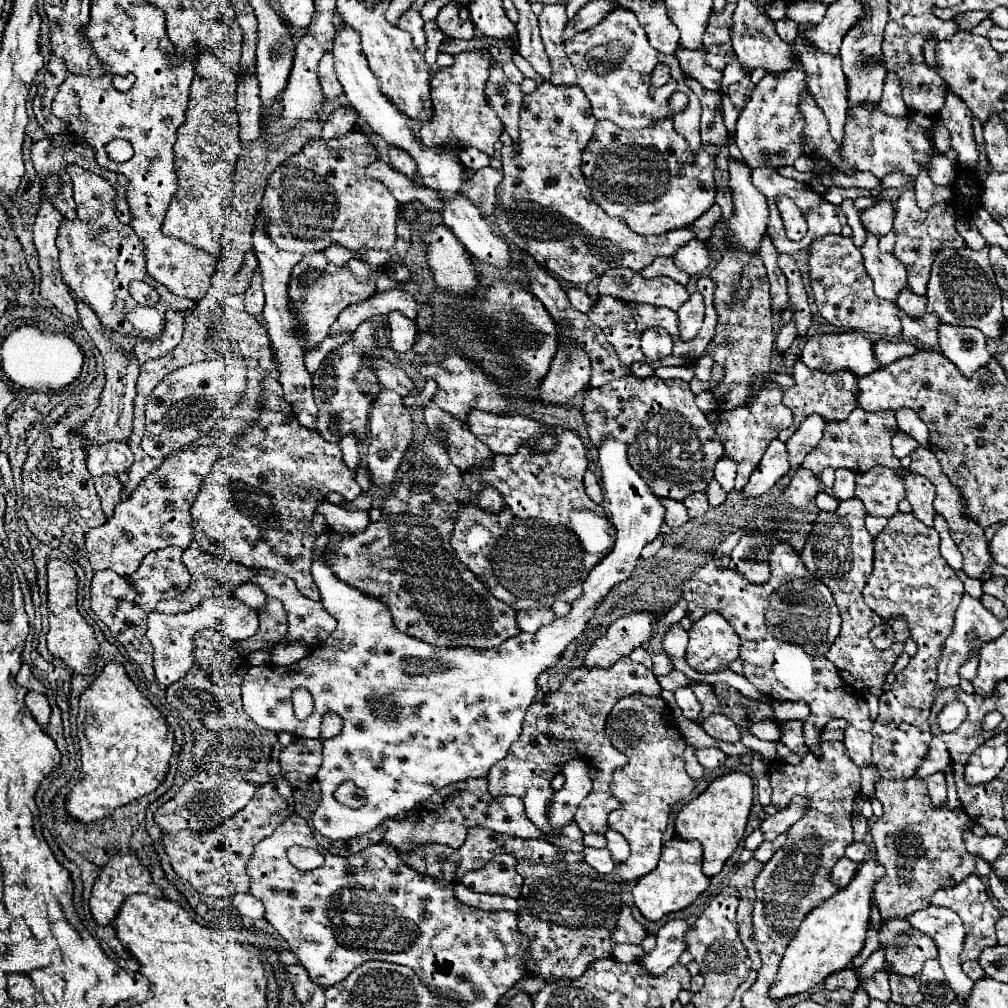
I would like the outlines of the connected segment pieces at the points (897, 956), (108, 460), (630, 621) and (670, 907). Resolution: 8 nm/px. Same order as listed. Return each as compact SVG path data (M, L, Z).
M893 918L879 930L879 942L887 950L887 966L901 976L917 976L929 958L937 958L933 940L927 934L917 934L907 920Z
M125 440L87 446L87 468L91 476L101 476L101 474L117 476L121 472L127 472L131 464L133 464L133 454Z
M633 612L617 618L605 636L595 640L583 660L585 668L609 668L619 658L629 656L631 650L643 646L653 634L653 616L647 612Z
M679 836L665 842L659 866L653 872L645 874L645 878L639 878L633 888L633 900L635 900L637 908L641 910L641 914L647 920L659 920L663 914L677 912L677 910L683 910L689 904L693 904L693 900L701 892L705 892L711 882L711 878L707 874L703 874L701 862L703 862L701 842L681 840Z

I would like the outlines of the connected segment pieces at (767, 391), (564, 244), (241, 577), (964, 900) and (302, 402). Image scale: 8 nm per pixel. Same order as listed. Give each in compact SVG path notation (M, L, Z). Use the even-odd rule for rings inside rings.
M767 372L763 378L763 386L755 392L753 398L749 398L745 404L733 408L733 410L719 410L719 422L715 424L715 432L723 444L723 456L733 458L737 462L737 478L735 478L735 490L741 492L745 482L749 482L749 474L757 468L757 462L761 462L769 442L777 438L779 430L791 426L793 416L787 406L783 406L783 386L777 384L771 376L775 372Z
M545 82L539 84L535 92L525 94L523 98L519 140L507 148L501 148L503 180L497 186L495 218L503 236L517 248L529 252L543 268L559 274L563 280L573 284L587 284L613 266L625 266L633 272L639 272L649 262L653 262L653 258L671 256L681 244L695 238L695 232L691 228L671 230L659 236L635 234L619 218L609 218L601 210L601 206L597 206L597 202L589 198L585 178L581 178L581 150L593 138L595 122L597 120L591 114L589 100L579 86L557 88L551 82Z
M187 548L187 550L183 552L183 564L187 566L187 570L189 570L189 574L191 574L191 584L189 584L189 588L187 588L181 596L177 596L177 598L173 598L173 600L160 601L159 604L157 604L157 612L163 612L163 614L189 612L189 610L197 608L201 600L211 598L211 596L231 594L237 586L241 586L241 584L245 584L245 582L249 582L249 580L255 578L255 572L253 572L253 570L247 570L245 566L239 566L237 562L225 564L225 562L219 562L217 558L211 560L211 554L203 552L201 548Z
M971 874L969 878L965 878L955 888L937 890L931 898L931 904L933 906L947 906L947 908L955 910L961 916L961 920L965 924L965 944L963 944L963 952L961 952L961 962L977 960L983 948L997 944L995 922L1001 918L1001 912L993 906L991 898L987 896L987 888L985 888L985 884L981 882L981 878L977 874Z
M263 220L255 226L253 250L257 254L259 270L261 270L261 276L263 276L263 290L265 290L263 318L267 322L267 334L271 338L275 354L277 354L279 382L281 382L281 386L285 390L285 400L291 402L291 408L293 408L293 412L295 412L297 421L301 426L315 428L315 424L317 424L317 406L313 402L313 394L311 394L311 374L305 370L305 362L303 362L305 352L301 350L301 344L297 342L297 338L293 338L293 314L289 314L289 304L285 302L285 290L287 290L287 282L291 278L291 270L303 256L277 248L277 244L263 230Z

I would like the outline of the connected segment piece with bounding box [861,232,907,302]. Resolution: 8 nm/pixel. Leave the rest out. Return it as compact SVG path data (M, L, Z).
M867 232L861 254L865 258L865 270L875 284L875 294L879 298L895 302L897 292L907 286L905 266L891 252L881 252L877 246L877 236L873 236L871 232Z

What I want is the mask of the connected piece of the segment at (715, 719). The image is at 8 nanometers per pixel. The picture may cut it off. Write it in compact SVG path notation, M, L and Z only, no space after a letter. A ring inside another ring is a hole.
M715 714L715 716L707 718L707 720L703 720L701 726L715 740L725 740L725 742L737 742L739 740L737 726L723 714Z

